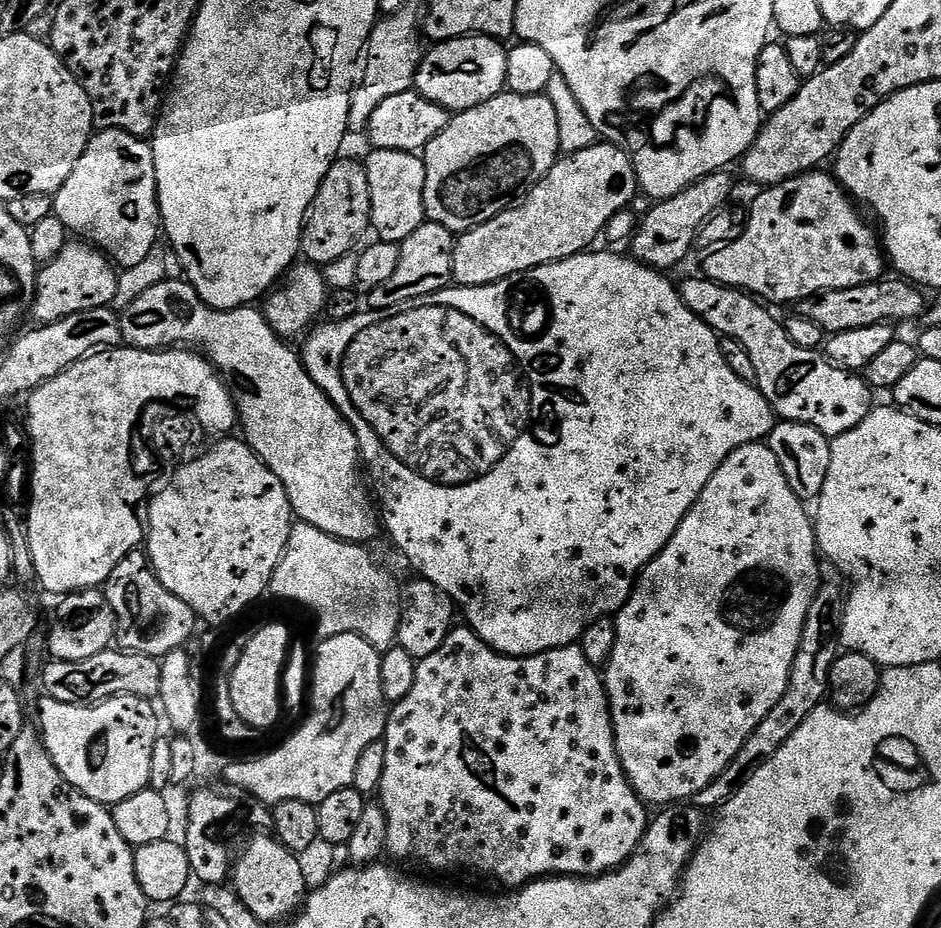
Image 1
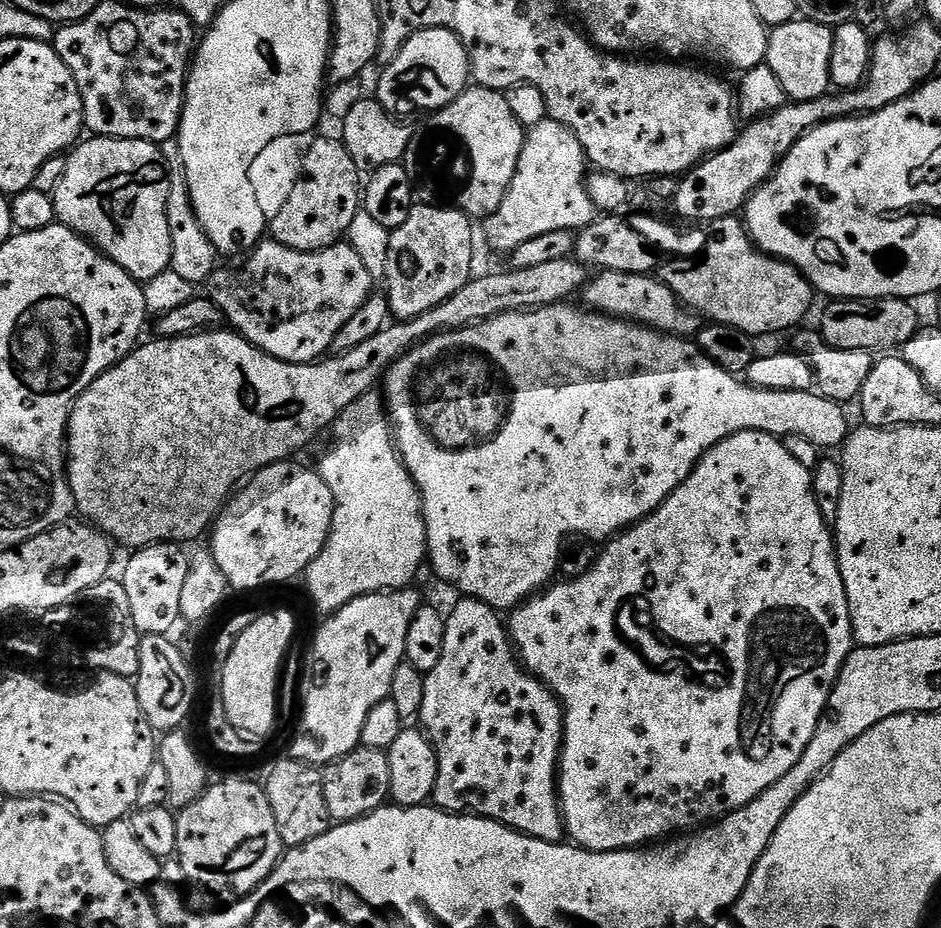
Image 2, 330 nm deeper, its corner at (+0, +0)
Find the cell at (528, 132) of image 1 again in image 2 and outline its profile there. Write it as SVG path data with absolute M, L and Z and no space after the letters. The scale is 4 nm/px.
M469 86L464 89L462 95L453 102L453 104L447 104L445 108L433 111L432 116L424 125L419 129L418 127L414 132L414 148L420 152L424 152L424 156L428 159L428 184L432 188L437 188L442 195L445 196L445 201L451 202L455 207L459 208L465 216L469 218L486 218L490 214L494 214L502 206L502 198L506 198L506 190L510 186L510 182L514 178L516 173L516 167L518 166L518 158L522 154L522 146L524 145L524 138L526 135L526 129L518 122L518 118L514 118L514 114L510 114L510 106L506 106L506 98L504 92L494 88L481 88L479 86Z

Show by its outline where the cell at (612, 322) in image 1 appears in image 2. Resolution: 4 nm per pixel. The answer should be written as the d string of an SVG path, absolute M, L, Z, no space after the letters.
M565 302L563 304L551 304L545 308L533 308L523 312L504 312L500 316L496 316L493 320L482 320L480 323L473 324L467 328L441 332L423 341L419 346L413 348L409 354L405 354L401 356L400 359L395 360L382 377L382 395L386 401L388 418L392 425L392 435L396 441L396 449L400 451L400 457L404 459L404 465L418 486L420 501L424 507L426 538L428 539L427 563L429 565L432 563L432 568L436 571L438 579L445 580L448 584L453 584L453 586L460 591L460 594L473 600L486 602L489 606L497 610L503 610L503 608L515 610L519 608L525 600L537 595L545 586L551 585L554 580L552 575L555 574L556 568L558 572L558 569L561 567L560 549L564 547L569 538L587 538L593 542L607 542L619 536L621 532L631 528L632 525L638 523L639 520L646 519L651 512L658 511L665 502L668 501L670 494L674 494L674 490L678 490L678 486L682 486L682 482L686 482L686 478L690 478L690 474L696 469L696 463L699 462L714 445L718 442L722 442L726 438L730 438L734 434L738 434L739 432L769 432L772 436L777 438L801 436L810 442L814 442L814 446L821 450L827 450L827 448L839 449L850 435L848 416L844 413L844 411L846 411L845 405L839 404L836 400L821 396L815 391L775 392L774 390L766 390L765 388L754 388L751 384L741 379L739 375L722 370L722 366L718 366L713 362L694 342L689 342L687 339L679 336L666 336L664 333L656 332L652 328L646 328L642 324L634 324L631 320L618 320L614 316L603 316L600 312L593 312L584 306L575 308L574 305L575 303Z

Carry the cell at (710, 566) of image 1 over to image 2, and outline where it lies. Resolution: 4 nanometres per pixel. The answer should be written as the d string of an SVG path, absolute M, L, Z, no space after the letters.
M739 432L718 442L696 463L696 469L690 474L690 478L686 478L686 482L682 482L682 486L678 486L678 490L674 490L674 494L670 494L668 501L658 511L651 512L646 519L639 520L631 528L621 532L619 536L607 541L588 571L575 578L564 578L561 584L553 583L547 590L525 600L519 608L511 613L511 616L510 639L519 655L520 663L559 698L560 707L564 709L564 747L560 749L558 769L560 811L564 813L564 826L571 843L591 852L621 852L624 848L648 846L653 842L663 841L673 834L699 829L709 822L719 820L721 816L726 816L728 813L754 802L754 798L758 798L758 794L762 794L762 790L774 786L774 782L778 782L778 778L782 778L782 774L790 774L790 770L794 770L798 758L802 758L802 750L806 750L806 746L810 746L810 738L814 738L818 722L828 708L832 687L835 686L836 679L840 677L840 671L846 658L854 651L850 606L846 598L846 586L842 582L840 564L836 561L834 532L829 521L824 520L818 510L818 502L814 498L812 489L812 473L809 468L802 466L802 462L798 462L798 458L794 458L794 454L790 454L790 450L786 450L783 439L772 436L769 432Z

